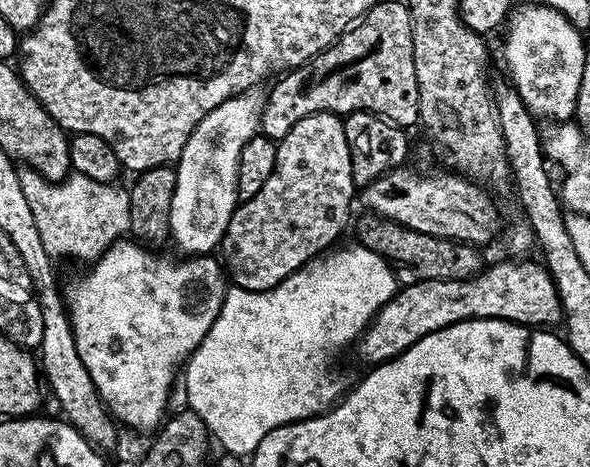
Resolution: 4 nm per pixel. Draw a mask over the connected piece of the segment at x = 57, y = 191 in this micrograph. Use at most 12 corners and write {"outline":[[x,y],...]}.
{"outline":[[18,170],[43,249],[96,261],[129,231],[129,192]]}

